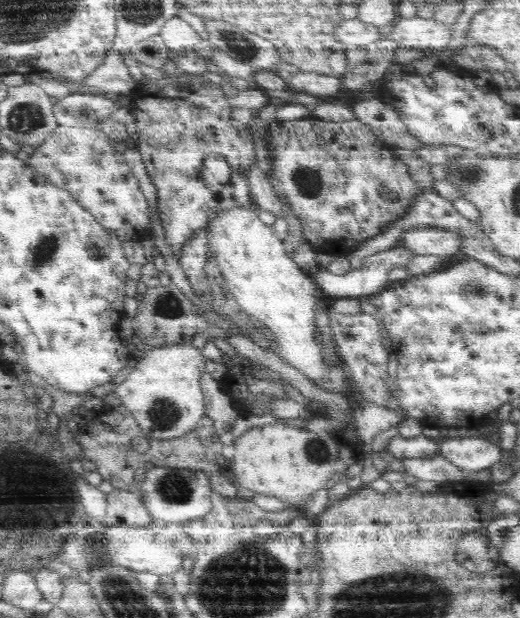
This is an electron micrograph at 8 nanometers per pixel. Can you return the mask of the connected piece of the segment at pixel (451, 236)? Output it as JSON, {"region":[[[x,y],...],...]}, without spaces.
{"region":[[[413,228],[399,240],[399,247],[412,255],[435,255],[445,257],[460,250],[461,240],[457,234],[443,228]]]}

